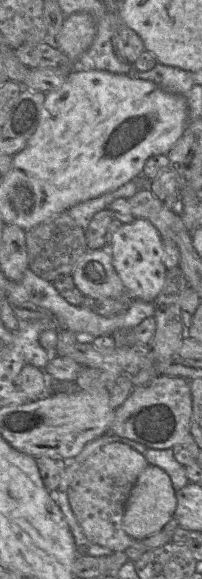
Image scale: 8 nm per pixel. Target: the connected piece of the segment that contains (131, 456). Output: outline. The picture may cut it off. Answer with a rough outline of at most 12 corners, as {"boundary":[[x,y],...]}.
{"boundary":[[114,442],[77,470],[68,499],[92,543],[151,550],[163,531],[136,540],[123,529],[127,499],[148,465]]}

